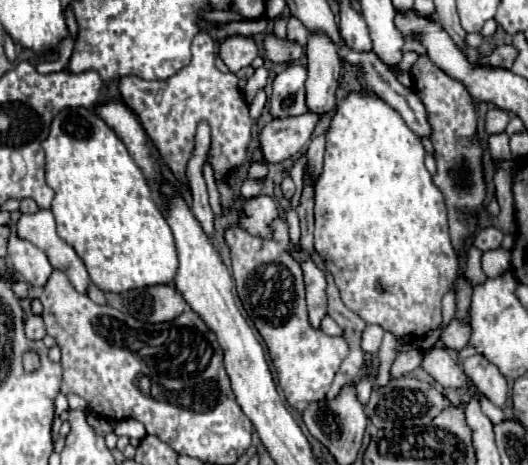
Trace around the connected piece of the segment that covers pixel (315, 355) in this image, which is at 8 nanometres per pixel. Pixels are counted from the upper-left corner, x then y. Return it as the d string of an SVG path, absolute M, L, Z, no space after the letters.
M284 216L274 220L272 238L252 236L242 226L234 224L226 228L224 240L230 248L232 274L244 310L268 346L288 404L302 414L312 402L326 398L326 392L330 390L330 384L350 350L348 342L342 336L328 336L320 328L310 326L302 268L290 254L288 222Z

